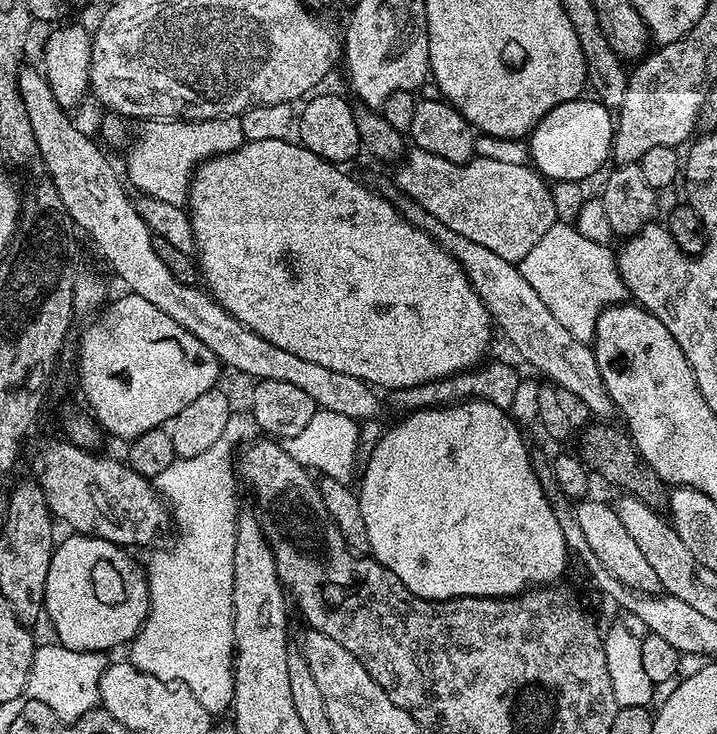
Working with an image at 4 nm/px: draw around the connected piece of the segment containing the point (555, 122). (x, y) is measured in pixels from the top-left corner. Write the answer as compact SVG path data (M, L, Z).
M577 98L554 106L536 123L526 140L531 163L549 182L584 182L604 163L609 163L614 135L614 112L595 98Z

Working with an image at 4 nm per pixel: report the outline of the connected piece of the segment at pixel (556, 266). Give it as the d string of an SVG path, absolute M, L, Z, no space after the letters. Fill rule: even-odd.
M557 222L542 234L542 239L534 245L534 250L526 254L526 258L520 261L518 267L520 273L534 286L538 298L542 302L552 304L552 308L568 308L568 330L574 334L574 338L585 342L591 341L596 334L596 320L604 313L605 308L611 308L613 304L621 303L625 299L626 289L624 280L616 265L616 252L608 244L590 242L568 222Z

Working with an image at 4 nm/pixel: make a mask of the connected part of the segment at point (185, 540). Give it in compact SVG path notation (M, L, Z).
M233 411L230 422L226 422L226 430L222 430L222 438L218 438L218 442L214 442L214 446L210 446L210 450L206 450L206 454L198 454L194 458L183 461L179 466L173 466L170 470L162 470L162 474L158 474L154 478L154 487L159 492L160 499L170 509L170 520L174 528L176 524L176 545L173 546L172 552L160 552L149 564L146 564L146 575L148 578L148 616L144 620L144 626L140 629L140 633L137 634L135 640L131 641L130 649L132 648L132 656L130 656L130 662L138 670L142 670L154 678L166 680L169 684L182 684L185 688L189 688L194 694L194 698L198 698L198 702L202 702L202 706L206 706L216 714L224 711L227 713L231 709L232 691L234 690L234 682L236 681L234 671L234 649L236 643L234 642L232 599L234 598L234 542L236 541L236 522L238 519L238 511L236 512L236 480L238 484L238 468L234 463L234 457L237 455L238 449L241 446L255 441L257 436L258 429L254 417L247 411Z

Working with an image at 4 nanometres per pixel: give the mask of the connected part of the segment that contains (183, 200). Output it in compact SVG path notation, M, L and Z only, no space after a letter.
M225 116L219 120L150 120L143 125L144 128L140 133L135 136L131 141L132 149L128 152L128 176L126 172L126 180L133 189L134 187L140 191L140 194L143 194L145 197L157 200L158 202L166 202L170 206L176 206L178 208L184 208L188 202L188 188L192 184L192 178L197 168L206 160L211 160L214 156L221 156L227 152L234 152L236 149L241 148L246 142L244 139L244 131L242 130L242 122L240 121L239 116Z

